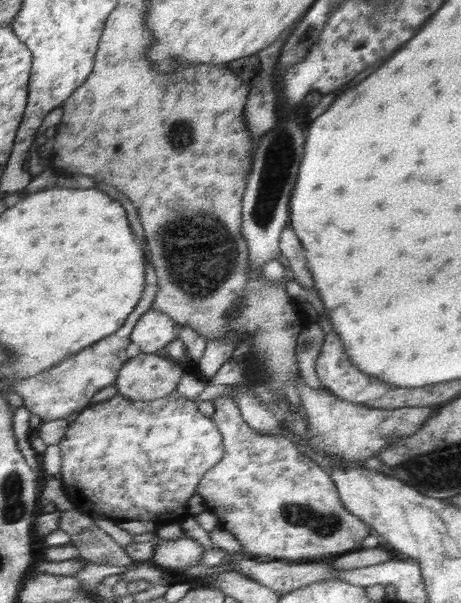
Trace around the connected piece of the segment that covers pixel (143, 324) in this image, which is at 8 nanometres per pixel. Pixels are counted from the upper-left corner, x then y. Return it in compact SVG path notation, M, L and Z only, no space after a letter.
M150 309L135 323L130 339L140 347L142 354L158 354L174 339L176 325L169 315Z

